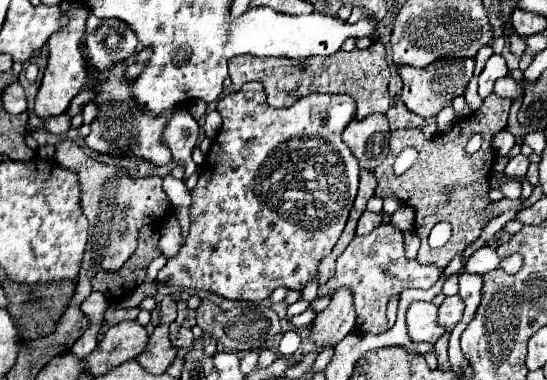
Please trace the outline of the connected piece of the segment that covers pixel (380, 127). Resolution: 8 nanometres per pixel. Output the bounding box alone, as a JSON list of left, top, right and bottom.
[343,113,389,171]

